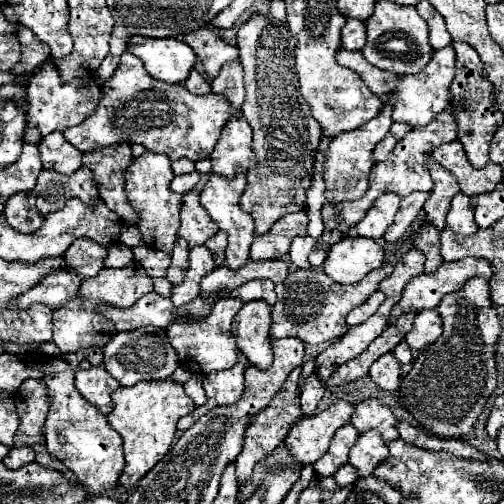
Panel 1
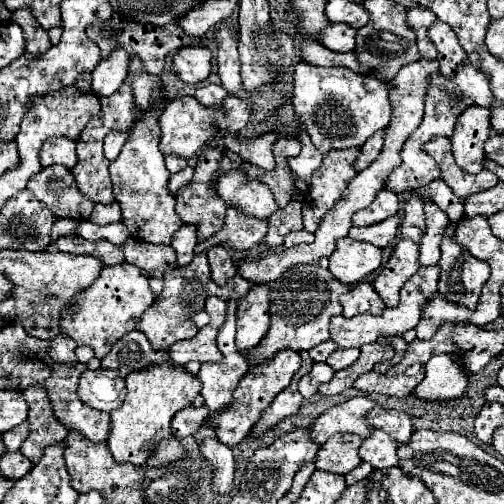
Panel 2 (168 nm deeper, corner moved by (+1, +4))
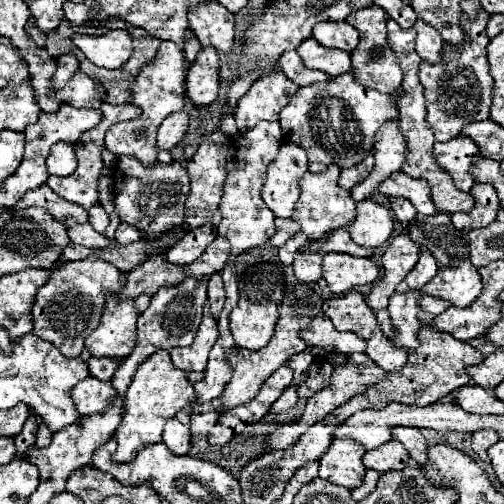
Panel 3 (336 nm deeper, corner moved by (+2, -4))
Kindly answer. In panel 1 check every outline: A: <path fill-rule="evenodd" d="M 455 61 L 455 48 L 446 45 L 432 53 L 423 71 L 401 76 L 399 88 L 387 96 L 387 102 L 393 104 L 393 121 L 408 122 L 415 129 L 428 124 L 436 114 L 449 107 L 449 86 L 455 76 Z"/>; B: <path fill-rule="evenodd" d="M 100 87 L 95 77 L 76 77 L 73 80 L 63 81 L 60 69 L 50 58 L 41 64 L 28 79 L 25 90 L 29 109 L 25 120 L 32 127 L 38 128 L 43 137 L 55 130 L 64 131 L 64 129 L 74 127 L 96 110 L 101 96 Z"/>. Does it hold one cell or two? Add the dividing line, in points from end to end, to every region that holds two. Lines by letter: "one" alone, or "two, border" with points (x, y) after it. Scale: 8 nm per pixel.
A: one
B: one

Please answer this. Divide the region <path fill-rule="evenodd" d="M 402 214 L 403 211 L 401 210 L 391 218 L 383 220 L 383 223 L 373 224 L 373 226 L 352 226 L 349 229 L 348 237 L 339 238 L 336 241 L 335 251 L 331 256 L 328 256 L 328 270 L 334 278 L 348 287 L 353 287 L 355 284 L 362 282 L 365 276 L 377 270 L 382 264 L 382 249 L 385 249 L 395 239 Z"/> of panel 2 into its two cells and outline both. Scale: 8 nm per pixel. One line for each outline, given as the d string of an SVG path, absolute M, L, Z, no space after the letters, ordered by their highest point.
M401 210L394 216L391 216L391 218L383 220L383 223L373 224L373 226L352 226L349 229L348 238L368 242L376 246L376 248L385 249L395 239L395 235L398 232L398 223L400 223L402 214L403 211Z
M339 238L335 251L328 256L328 270L339 282L353 287L381 266L381 256L382 249L373 244Z

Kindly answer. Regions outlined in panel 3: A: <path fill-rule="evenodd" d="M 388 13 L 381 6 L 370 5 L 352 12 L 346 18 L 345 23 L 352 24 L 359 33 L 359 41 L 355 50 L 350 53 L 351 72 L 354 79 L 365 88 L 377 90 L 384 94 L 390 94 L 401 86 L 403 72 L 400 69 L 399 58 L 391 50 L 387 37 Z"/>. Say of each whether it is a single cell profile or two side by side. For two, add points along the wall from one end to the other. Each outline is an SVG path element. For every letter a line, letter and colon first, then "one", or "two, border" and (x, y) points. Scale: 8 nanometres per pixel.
A: one

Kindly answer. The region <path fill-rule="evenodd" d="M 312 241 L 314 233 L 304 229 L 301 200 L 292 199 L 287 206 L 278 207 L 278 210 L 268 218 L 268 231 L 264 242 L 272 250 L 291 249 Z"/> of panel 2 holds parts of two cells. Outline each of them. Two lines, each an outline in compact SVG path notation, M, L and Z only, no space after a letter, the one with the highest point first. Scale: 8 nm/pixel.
M292 199L285 207L278 207L275 213L268 218L266 242L272 250L282 247L283 239L287 234L304 229L302 217L302 201Z
M302 229L299 231L287 234L283 239L282 249L291 249L297 247L299 244L312 243L314 241L314 233L309 233L307 230Z

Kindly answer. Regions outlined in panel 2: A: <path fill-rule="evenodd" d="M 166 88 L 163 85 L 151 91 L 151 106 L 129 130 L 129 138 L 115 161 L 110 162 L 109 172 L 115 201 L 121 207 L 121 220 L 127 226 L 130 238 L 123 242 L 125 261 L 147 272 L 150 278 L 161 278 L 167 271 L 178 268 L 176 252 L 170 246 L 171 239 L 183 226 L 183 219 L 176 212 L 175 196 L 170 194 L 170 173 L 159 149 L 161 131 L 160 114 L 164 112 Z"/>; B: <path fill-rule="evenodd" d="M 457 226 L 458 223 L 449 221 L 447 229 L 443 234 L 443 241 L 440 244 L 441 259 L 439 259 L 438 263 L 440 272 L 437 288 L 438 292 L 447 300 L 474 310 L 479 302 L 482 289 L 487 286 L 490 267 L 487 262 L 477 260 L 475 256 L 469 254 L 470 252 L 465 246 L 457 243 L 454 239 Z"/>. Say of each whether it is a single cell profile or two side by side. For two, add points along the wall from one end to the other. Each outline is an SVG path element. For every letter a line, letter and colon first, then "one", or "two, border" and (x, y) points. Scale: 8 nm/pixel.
A: two, border (130, 237), (142, 239), (150, 243), (169, 245)
B: one

